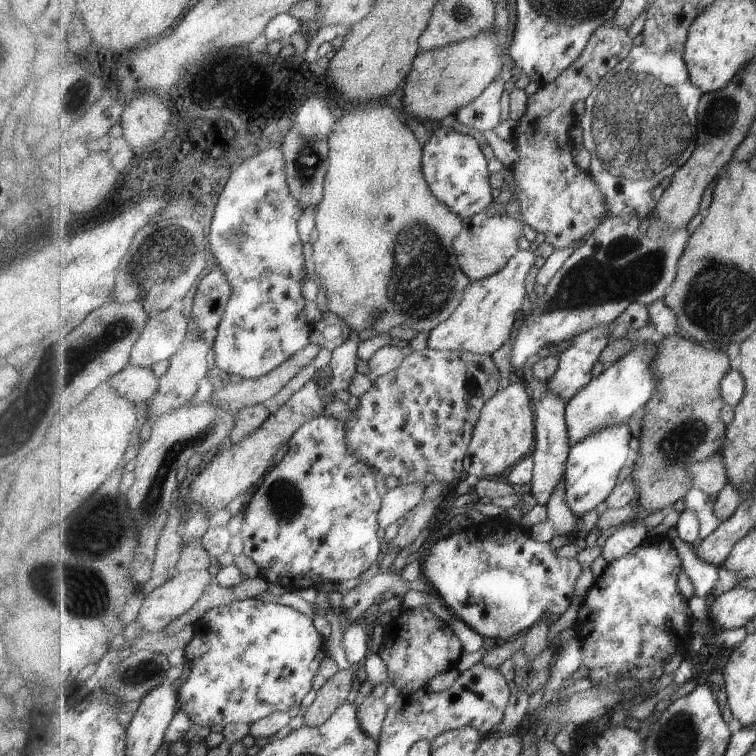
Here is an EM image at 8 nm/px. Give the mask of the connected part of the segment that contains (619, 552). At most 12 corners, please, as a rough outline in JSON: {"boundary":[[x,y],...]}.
{"boundary":[[642,521],[609,536],[600,554],[608,564],[627,556],[648,538]]}

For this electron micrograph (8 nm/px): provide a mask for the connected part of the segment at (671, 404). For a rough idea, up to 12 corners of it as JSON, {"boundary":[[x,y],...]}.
{"boundary":[[658,337],[657,386],[633,471],[645,510],[693,488],[724,447],[721,382],[736,367]]}

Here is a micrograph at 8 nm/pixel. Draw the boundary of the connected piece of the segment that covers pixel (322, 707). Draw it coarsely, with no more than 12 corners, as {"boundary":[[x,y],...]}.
{"boundary":[[353,669],[326,679],[303,724],[325,724],[349,700]]}

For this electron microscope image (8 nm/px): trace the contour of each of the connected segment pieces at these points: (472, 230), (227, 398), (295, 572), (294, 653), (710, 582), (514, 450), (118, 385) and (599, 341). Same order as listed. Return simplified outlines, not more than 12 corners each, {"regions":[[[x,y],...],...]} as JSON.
{"regions":[[[494,202],[464,219],[454,249],[472,281],[503,270],[526,224]],[[309,344],[259,379],[215,389],[211,402],[238,412],[273,398],[321,352]],[[318,416],[254,489],[243,554],[290,591],[359,578],[383,494]],[[204,609],[180,710],[208,729],[299,708],[327,657],[313,618]],[[668,530],[694,596],[706,598],[720,566],[701,560],[692,544]],[[525,381],[484,406],[465,475],[500,478],[535,446]],[[129,365],[109,380],[119,396],[147,403],[160,377]],[[609,326],[571,339],[546,390],[571,402],[593,380]]]}

